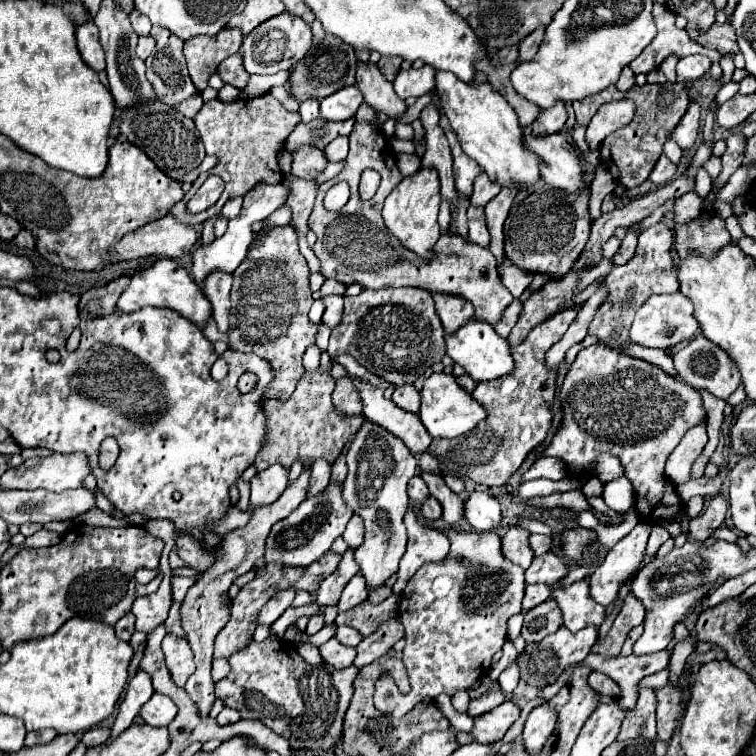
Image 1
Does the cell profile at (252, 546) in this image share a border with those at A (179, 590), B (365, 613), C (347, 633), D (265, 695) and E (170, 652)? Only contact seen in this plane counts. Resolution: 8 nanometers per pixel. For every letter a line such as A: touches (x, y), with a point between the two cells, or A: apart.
A: touches (186, 591)
B: apart
C: apart
D: touches (214, 691)
E: touches (193, 660)

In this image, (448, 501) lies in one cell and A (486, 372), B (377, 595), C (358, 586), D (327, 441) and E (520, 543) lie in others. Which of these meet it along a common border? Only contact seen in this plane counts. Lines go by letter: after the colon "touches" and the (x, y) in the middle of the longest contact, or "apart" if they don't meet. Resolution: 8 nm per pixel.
A: apart
B: apart
C: apart
D: apart
E: apart

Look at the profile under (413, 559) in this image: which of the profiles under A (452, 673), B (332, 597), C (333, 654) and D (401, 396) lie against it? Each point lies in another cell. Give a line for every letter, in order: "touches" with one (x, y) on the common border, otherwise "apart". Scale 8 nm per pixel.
A: touches (430, 562)
B: apart
C: apart
D: apart

